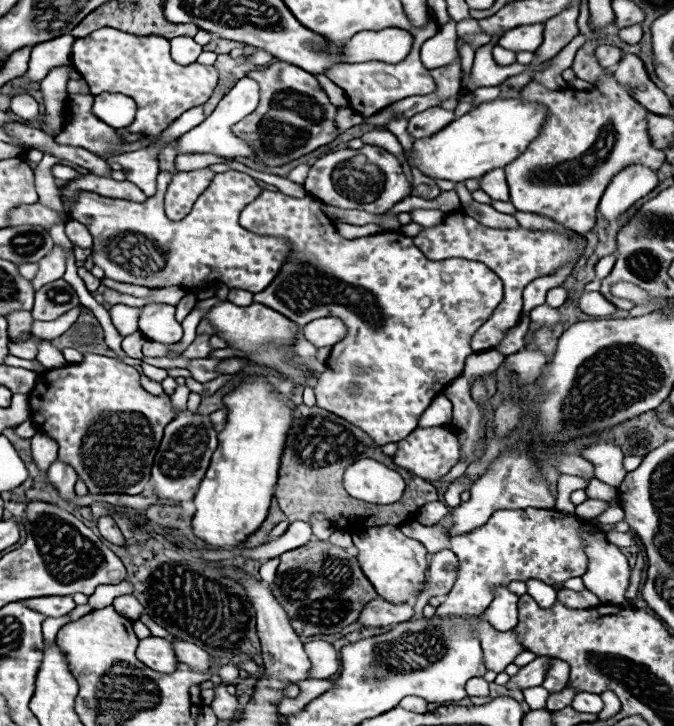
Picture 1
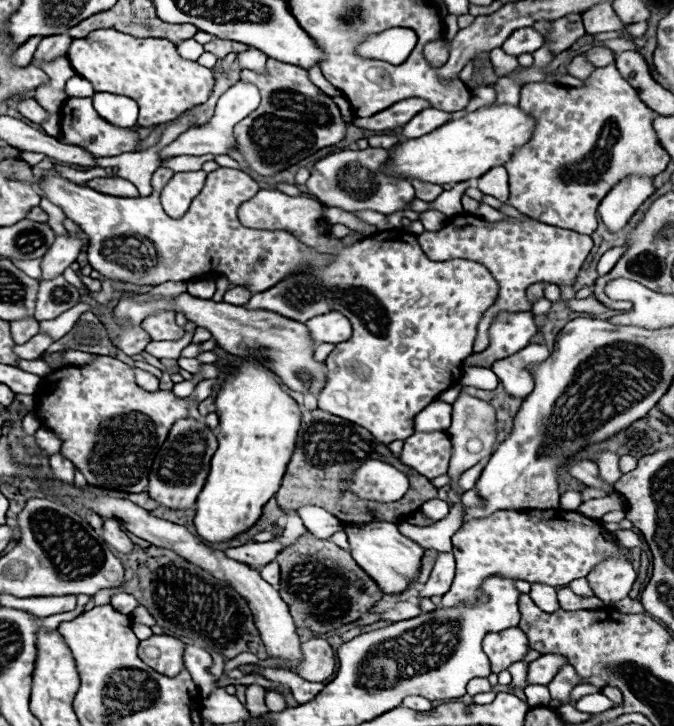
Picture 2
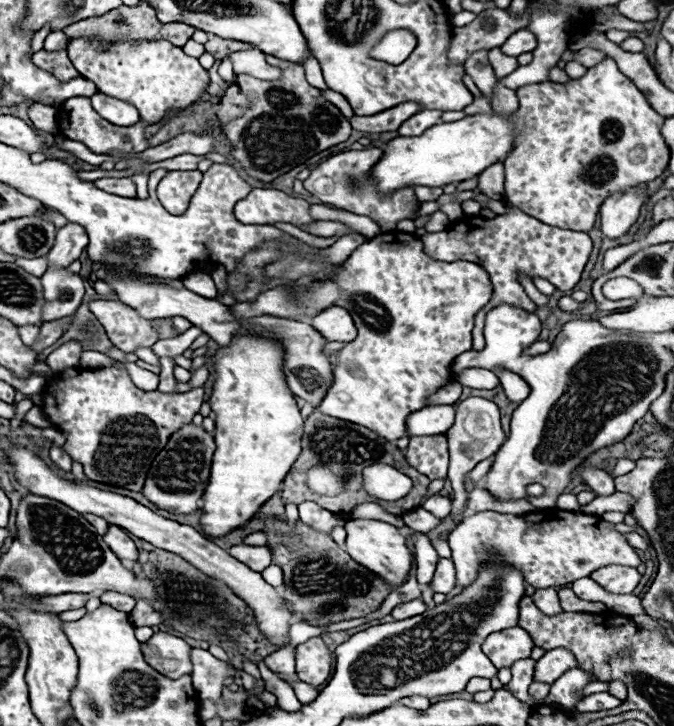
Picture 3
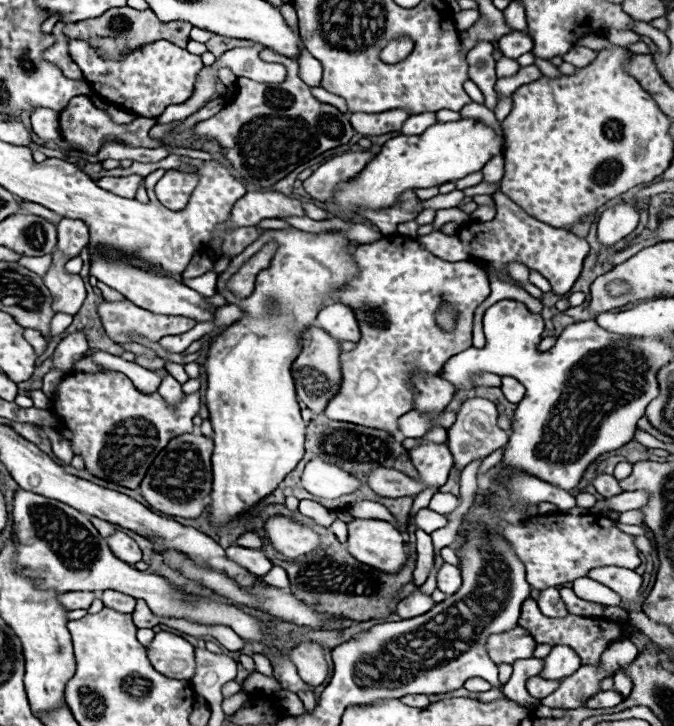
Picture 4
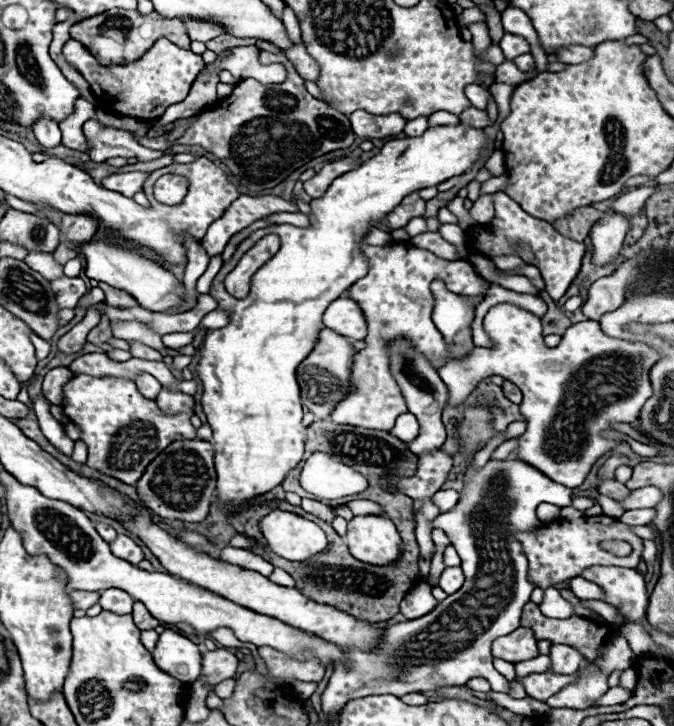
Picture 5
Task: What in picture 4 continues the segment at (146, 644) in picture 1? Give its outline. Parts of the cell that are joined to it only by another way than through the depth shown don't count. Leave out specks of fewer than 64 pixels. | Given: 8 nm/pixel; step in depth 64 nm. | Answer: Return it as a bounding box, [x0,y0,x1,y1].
[146,632,196,680]

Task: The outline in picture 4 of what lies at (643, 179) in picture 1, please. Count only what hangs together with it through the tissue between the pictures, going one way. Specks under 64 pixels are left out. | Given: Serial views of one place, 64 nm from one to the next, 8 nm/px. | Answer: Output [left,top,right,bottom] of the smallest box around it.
[598,200,638,246]

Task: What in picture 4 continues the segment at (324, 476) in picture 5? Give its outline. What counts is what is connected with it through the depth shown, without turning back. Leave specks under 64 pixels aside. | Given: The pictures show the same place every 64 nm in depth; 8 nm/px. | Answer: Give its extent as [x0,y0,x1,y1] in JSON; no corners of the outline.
[301,458,360,498]

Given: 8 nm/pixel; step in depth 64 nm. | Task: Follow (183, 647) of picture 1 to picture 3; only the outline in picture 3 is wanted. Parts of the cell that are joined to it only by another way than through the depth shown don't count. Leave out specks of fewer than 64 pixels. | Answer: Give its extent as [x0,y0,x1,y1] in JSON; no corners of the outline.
[192,648,234,700]

